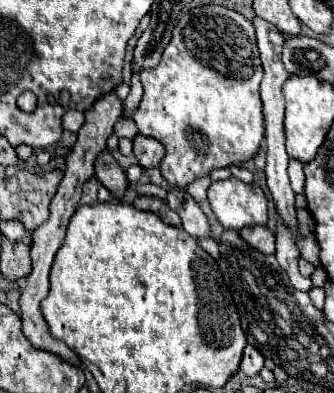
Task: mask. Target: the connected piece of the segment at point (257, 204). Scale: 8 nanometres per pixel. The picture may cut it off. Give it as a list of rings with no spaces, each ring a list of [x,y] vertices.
[[[236,177],[212,181],[208,201],[216,219],[226,229],[266,225],[268,221],[268,201],[256,183],[242,183]]]

